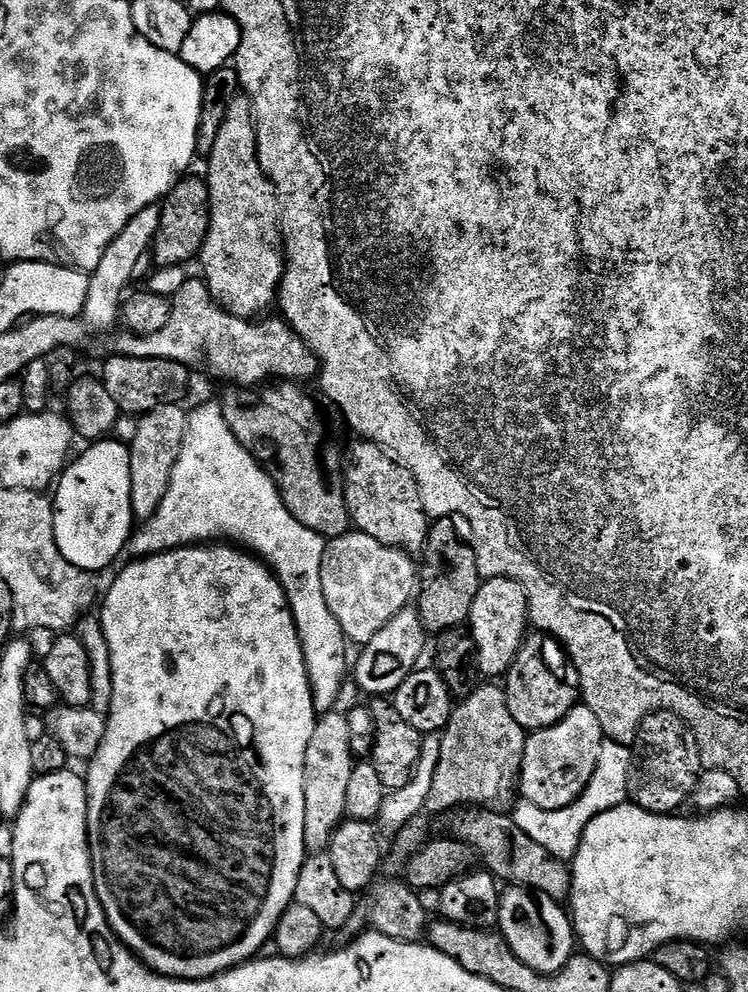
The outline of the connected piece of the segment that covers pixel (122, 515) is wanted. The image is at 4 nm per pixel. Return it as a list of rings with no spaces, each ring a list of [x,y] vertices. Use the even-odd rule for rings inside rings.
[[[115,438],[97,440],[85,448],[88,449],[60,473],[55,485],[54,534],[66,562],[97,574],[110,567],[120,552],[122,556],[134,531],[130,454],[129,445]]]

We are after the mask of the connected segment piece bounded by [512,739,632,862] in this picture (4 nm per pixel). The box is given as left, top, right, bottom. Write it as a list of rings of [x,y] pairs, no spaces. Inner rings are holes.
[[[605,739],[600,747],[598,766],[590,778],[590,782],[573,804],[558,810],[542,810],[529,799],[521,797],[513,807],[512,817],[515,824],[524,834],[533,838],[540,846],[550,850],[554,858],[571,862],[576,857],[576,847],[580,845],[586,826],[598,814],[606,814],[606,810],[614,810],[628,800],[628,779],[632,773],[632,754],[627,744],[616,744]]]

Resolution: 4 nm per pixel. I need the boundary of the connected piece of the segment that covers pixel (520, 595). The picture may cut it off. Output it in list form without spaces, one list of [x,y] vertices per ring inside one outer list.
[[[494,576],[485,579],[478,590],[478,598],[474,598],[474,606],[468,615],[470,635],[476,644],[476,667],[479,675],[484,678],[503,677],[510,670],[518,650],[524,644],[525,636],[530,632],[530,621],[528,618],[528,595],[526,590],[518,582],[514,582],[505,576]]]

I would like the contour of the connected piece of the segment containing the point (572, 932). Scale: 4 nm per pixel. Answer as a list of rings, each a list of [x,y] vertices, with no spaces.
[[[508,886],[503,889],[498,931],[510,950],[514,950],[514,954],[522,958],[530,970],[538,970],[547,976],[562,970],[578,948],[576,930],[565,905],[533,888]]]

